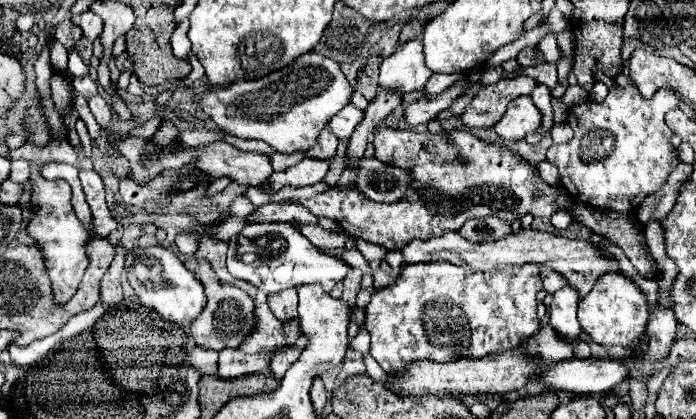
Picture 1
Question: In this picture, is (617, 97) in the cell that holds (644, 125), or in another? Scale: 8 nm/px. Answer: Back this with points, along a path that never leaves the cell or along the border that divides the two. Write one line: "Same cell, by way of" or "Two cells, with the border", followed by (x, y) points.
Same cell, by way of (624, 118)

